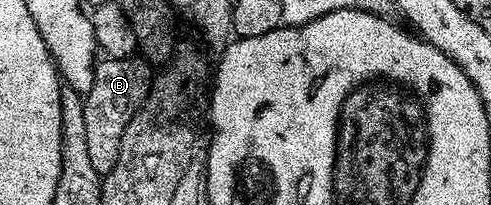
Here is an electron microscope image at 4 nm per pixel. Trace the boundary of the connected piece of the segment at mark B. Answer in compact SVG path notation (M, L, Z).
M135 55L103 59L96 64L93 87L83 97L85 143L89 143L89 160L96 175L106 175L117 167L121 135L147 98L152 80L152 66Z

